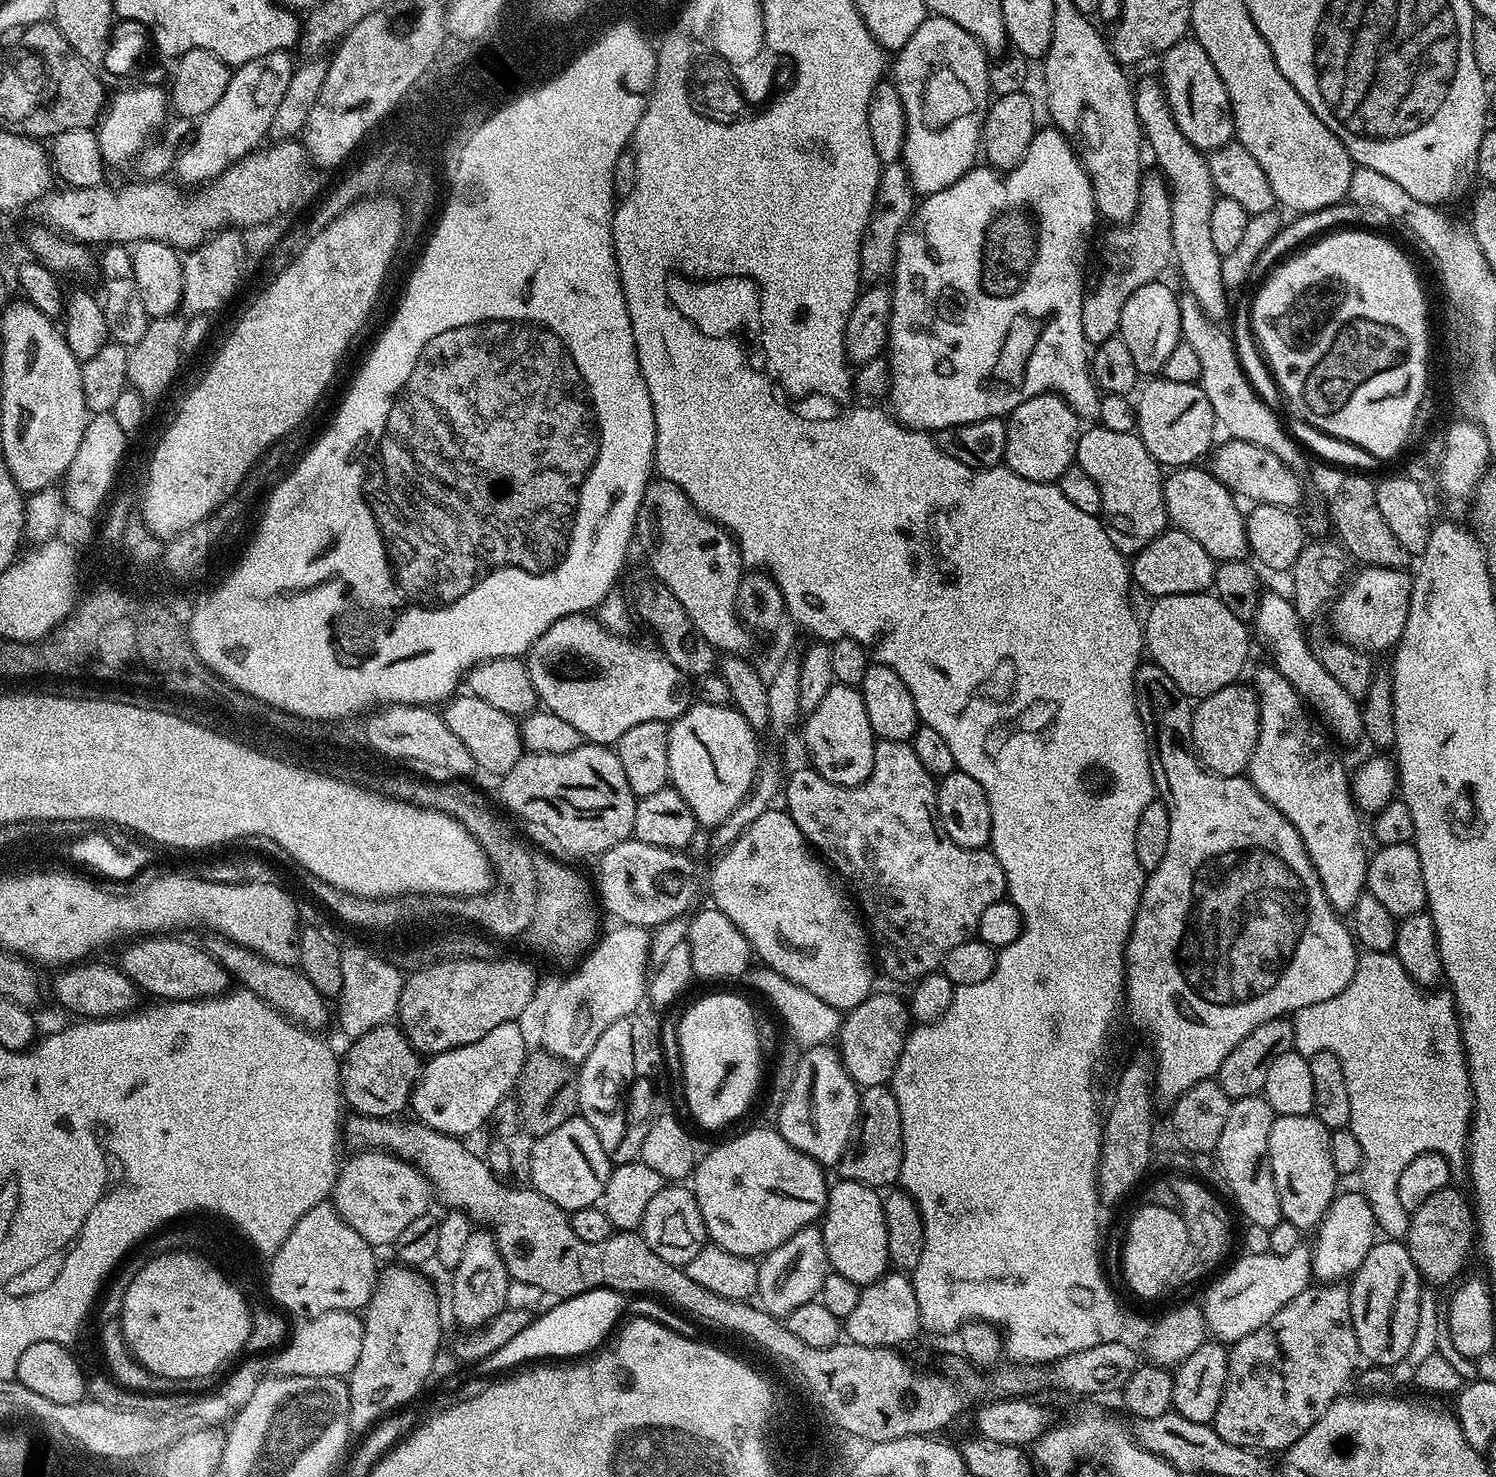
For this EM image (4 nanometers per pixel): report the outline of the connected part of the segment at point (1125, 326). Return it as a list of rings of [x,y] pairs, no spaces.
[[[1152,280],[1146,286],[1138,286],[1130,298],[1122,306],[1122,318],[1118,335],[1124,339],[1130,355],[1134,357],[1134,366],[1138,366],[1141,374],[1160,374],[1164,371],[1166,358],[1174,351],[1174,346],[1182,343],[1180,334],[1180,299],[1177,293],[1172,293],[1172,288],[1160,280]]]

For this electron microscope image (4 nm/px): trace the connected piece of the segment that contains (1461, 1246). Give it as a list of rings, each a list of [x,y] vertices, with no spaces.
[[[1449,1186],[1426,1198],[1409,1215],[1406,1243],[1414,1266],[1427,1283],[1428,1280],[1432,1284],[1450,1283],[1463,1270],[1468,1251],[1474,1248],[1474,1208],[1469,1197]]]

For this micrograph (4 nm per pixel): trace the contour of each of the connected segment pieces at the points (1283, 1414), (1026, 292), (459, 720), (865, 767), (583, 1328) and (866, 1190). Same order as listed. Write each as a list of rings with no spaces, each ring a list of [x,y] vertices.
[[[1320,1282],[1310,1286],[1298,1294],[1298,1298],[1286,1302],[1286,1306],[1282,1306],[1266,1326],[1258,1326],[1254,1334],[1246,1334],[1246,1338],[1231,1345],[1226,1386],[1211,1425],[1216,1429],[1218,1438],[1226,1438],[1230,1446],[1251,1448],[1261,1454],[1283,1453],[1291,1444],[1298,1442],[1298,1438],[1302,1438],[1302,1434],[1306,1434],[1306,1430],[1310,1430],[1326,1410],[1330,1410],[1335,1400],[1340,1399],[1356,1363],[1361,1363],[1361,1360],[1350,1314],[1348,1288],[1340,1282]]]
[[[1055,126],[1041,127],[1037,131],[1036,136],[1030,142],[1030,146],[1026,150],[1026,154],[1022,158],[1022,162],[1017,168],[1011,168],[1003,174],[996,171],[991,166],[974,166],[962,178],[958,178],[958,182],[954,182],[950,186],[946,186],[946,190],[938,190],[934,194],[924,196],[917,203],[912,219],[908,221],[903,232],[898,238],[898,246],[896,247],[896,263],[890,277],[890,287],[892,290],[892,313],[890,314],[890,326],[888,327],[888,346],[886,349],[886,359],[890,366],[890,386],[888,387],[887,403],[890,402],[890,411],[900,423],[905,424],[907,428],[913,428],[919,432],[935,434],[940,432],[946,426],[962,426],[970,422],[982,422],[982,418],[994,418],[995,416],[1004,418],[1013,412],[1018,406],[1022,406],[1022,402],[1026,402],[1030,398],[1040,396],[1043,392],[1054,392],[1056,395],[1066,401],[1067,404],[1076,411],[1081,421],[1092,422],[1097,419],[1099,414],[1099,404],[1102,393],[1096,386],[1095,380],[1092,379],[1090,371],[1090,348],[1087,338],[1082,334],[1082,298],[1084,297],[1084,286],[1086,283],[1086,268],[1084,272],[1084,263],[1088,260],[1088,239],[1092,236],[1092,227],[1098,221],[1098,213],[1096,203],[1094,202],[1094,190],[1090,178],[1086,174],[1083,164],[1080,163],[1079,156],[1076,155],[1075,148],[1072,147],[1067,136]]]
[[[457,694],[447,701],[442,715],[444,725],[454,730],[454,734],[462,741],[462,746],[470,750],[481,773],[489,772],[495,778],[503,778],[510,770],[514,770],[521,756],[525,755],[526,749],[520,736],[517,717],[502,714],[502,710],[490,706],[490,702],[482,702],[482,698],[471,694]]]
[[[832,683],[830,690],[826,690],[826,698],[818,702],[814,711],[807,713],[803,724],[811,767],[822,774],[822,778],[843,788],[853,788],[870,778],[878,737],[872,732],[870,718],[866,718],[866,702],[859,688]]]
[[[595,1288],[577,1296],[561,1299],[559,1302],[553,1303],[556,1305],[549,1312],[541,1311],[529,1322],[526,1330],[522,1330],[522,1334],[517,1334],[515,1338],[510,1338],[510,1342],[506,1342],[506,1346],[494,1350],[494,1354],[490,1354],[486,1358],[475,1361],[474,1368],[477,1368],[482,1375],[488,1376],[491,1372],[504,1374],[509,1370],[519,1369],[529,1362],[543,1361],[540,1360],[543,1356],[556,1356],[552,1358],[583,1357],[585,1354],[599,1349],[605,1343],[603,1340],[607,1338],[608,1331],[610,1331],[610,1336],[613,1329],[621,1323],[620,1315],[624,1312],[624,1300],[626,1300],[625,1293],[615,1292],[609,1288]]]
[[[837,1179],[828,1190],[822,1231],[831,1271],[842,1274],[842,1278],[863,1286],[889,1271],[884,1201],[877,1189],[862,1182]]]

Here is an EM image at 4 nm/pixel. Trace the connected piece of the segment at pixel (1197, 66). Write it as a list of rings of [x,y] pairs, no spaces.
[[[1194,38],[1180,40],[1164,52],[1159,64],[1158,79],[1164,86],[1164,97],[1168,99],[1174,114],[1174,122],[1178,122],[1178,130],[1186,134],[1189,142],[1205,154],[1233,143],[1236,127],[1230,94],[1226,94],[1226,86],[1222,78],[1218,78],[1214,62],[1210,62],[1210,57],[1199,42]]]

